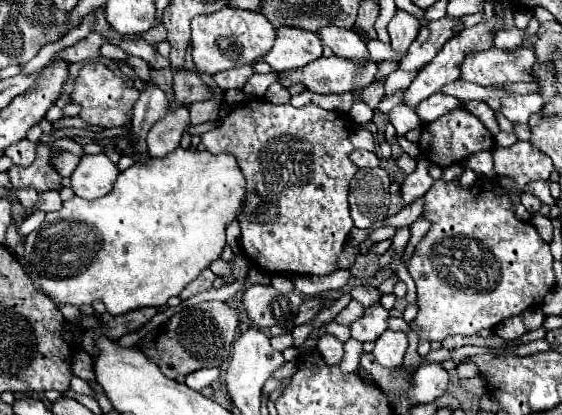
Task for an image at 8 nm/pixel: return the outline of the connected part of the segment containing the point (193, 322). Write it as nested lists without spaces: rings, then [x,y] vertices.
[[[205,301],[201,307],[189,307],[149,331],[139,341],[137,349],[143,351],[147,359],[155,361],[165,377],[181,379],[203,367],[221,367],[231,355],[237,325],[237,311],[233,307],[223,301]]]

